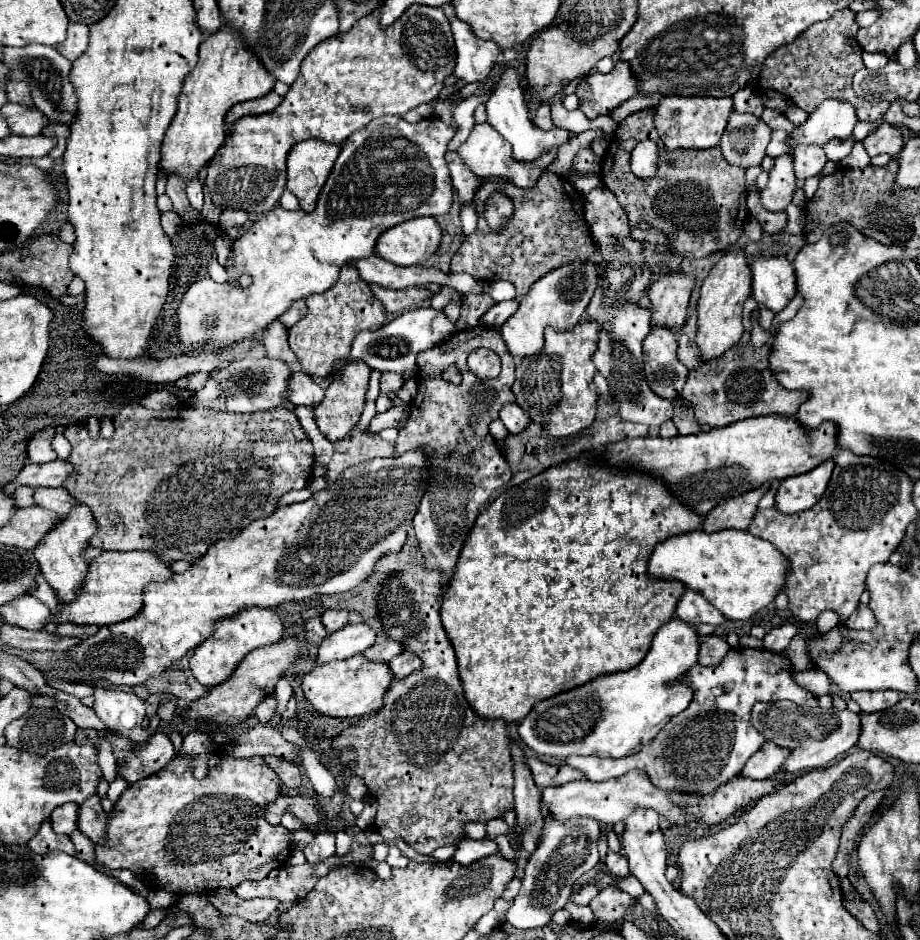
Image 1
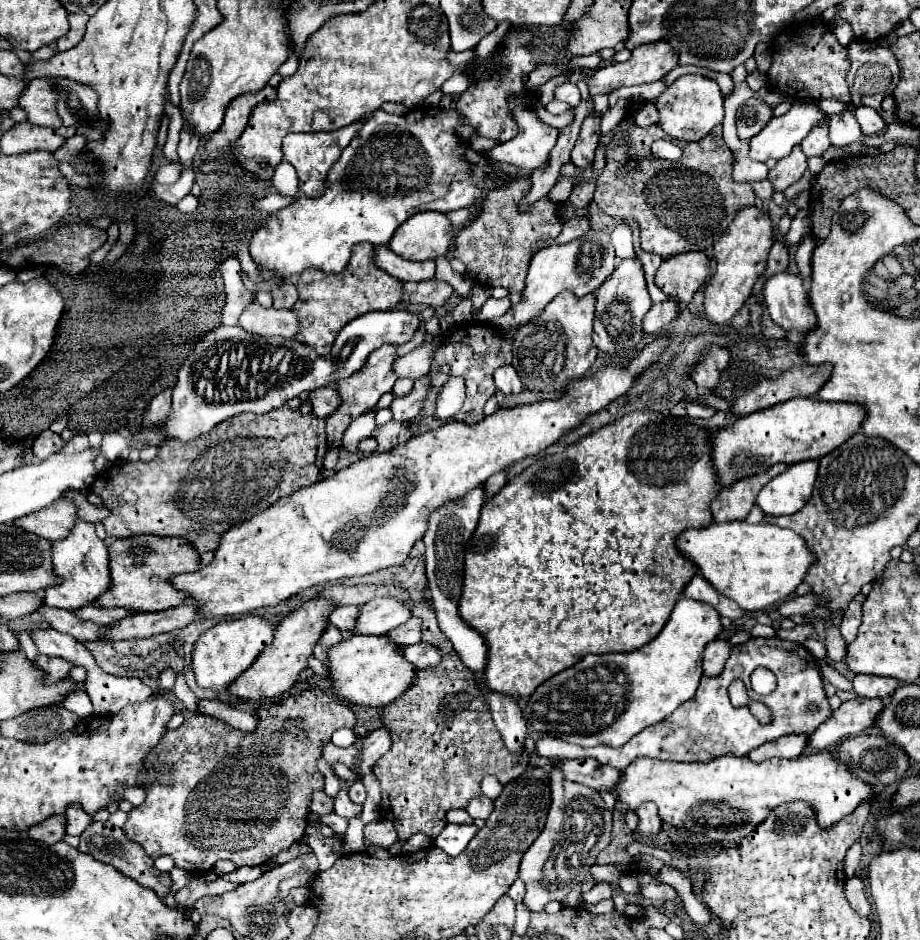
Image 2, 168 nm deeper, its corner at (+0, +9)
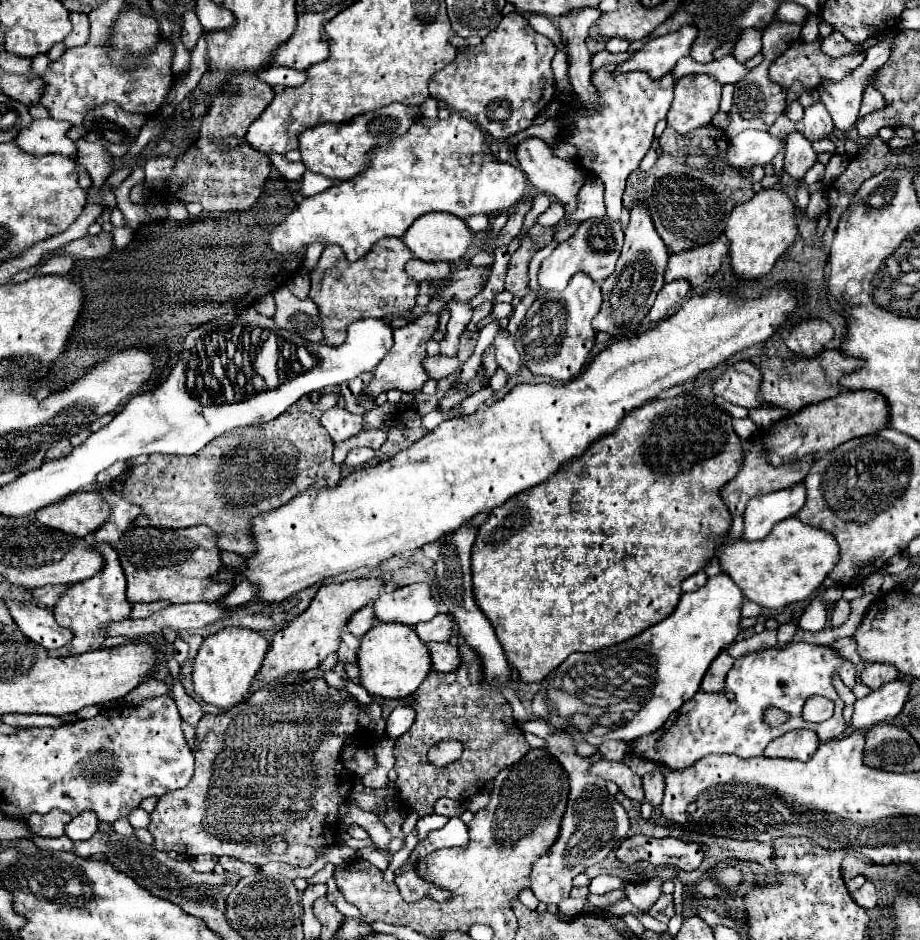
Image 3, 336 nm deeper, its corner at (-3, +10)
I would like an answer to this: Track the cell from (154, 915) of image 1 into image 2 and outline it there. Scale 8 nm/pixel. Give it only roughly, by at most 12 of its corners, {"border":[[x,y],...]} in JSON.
{"border":[[94,823],[80,835],[82,853],[114,865],[162,901],[172,889],[122,829]]}

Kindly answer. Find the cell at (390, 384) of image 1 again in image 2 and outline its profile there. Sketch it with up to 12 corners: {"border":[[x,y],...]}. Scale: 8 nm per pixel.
{"border":[[424,343],[394,361],[398,377],[420,379],[430,371],[434,343]]}

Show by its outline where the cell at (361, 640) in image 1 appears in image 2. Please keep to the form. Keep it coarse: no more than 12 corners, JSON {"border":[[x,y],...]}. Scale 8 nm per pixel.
{"border":[[390,597],[360,609],[354,635],[386,635],[406,623],[410,607]]}

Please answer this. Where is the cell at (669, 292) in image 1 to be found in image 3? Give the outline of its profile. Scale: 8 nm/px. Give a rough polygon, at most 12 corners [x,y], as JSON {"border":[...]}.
{"border":[[727,236],[671,254],[665,282],[697,288],[729,256]]}

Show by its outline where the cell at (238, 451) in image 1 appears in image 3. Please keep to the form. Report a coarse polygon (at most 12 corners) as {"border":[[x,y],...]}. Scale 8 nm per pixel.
{"border":[[301,398],[195,456],[149,456],[111,486],[135,524],[217,532],[251,558],[251,520],[341,466]]}

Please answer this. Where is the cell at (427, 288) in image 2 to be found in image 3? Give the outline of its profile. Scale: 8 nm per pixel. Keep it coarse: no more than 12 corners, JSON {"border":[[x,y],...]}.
{"border":[[489,266],[453,270],[453,284],[437,288],[449,302],[469,302],[489,278]]}

